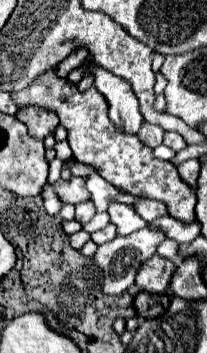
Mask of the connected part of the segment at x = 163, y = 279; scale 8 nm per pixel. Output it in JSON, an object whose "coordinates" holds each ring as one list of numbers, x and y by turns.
{"coordinates":[[153,256,153,260,147,260,141,266,141,272,137,272,137,288,151,294,163,294,169,288,169,282,173,278,175,264,167,258]]}

